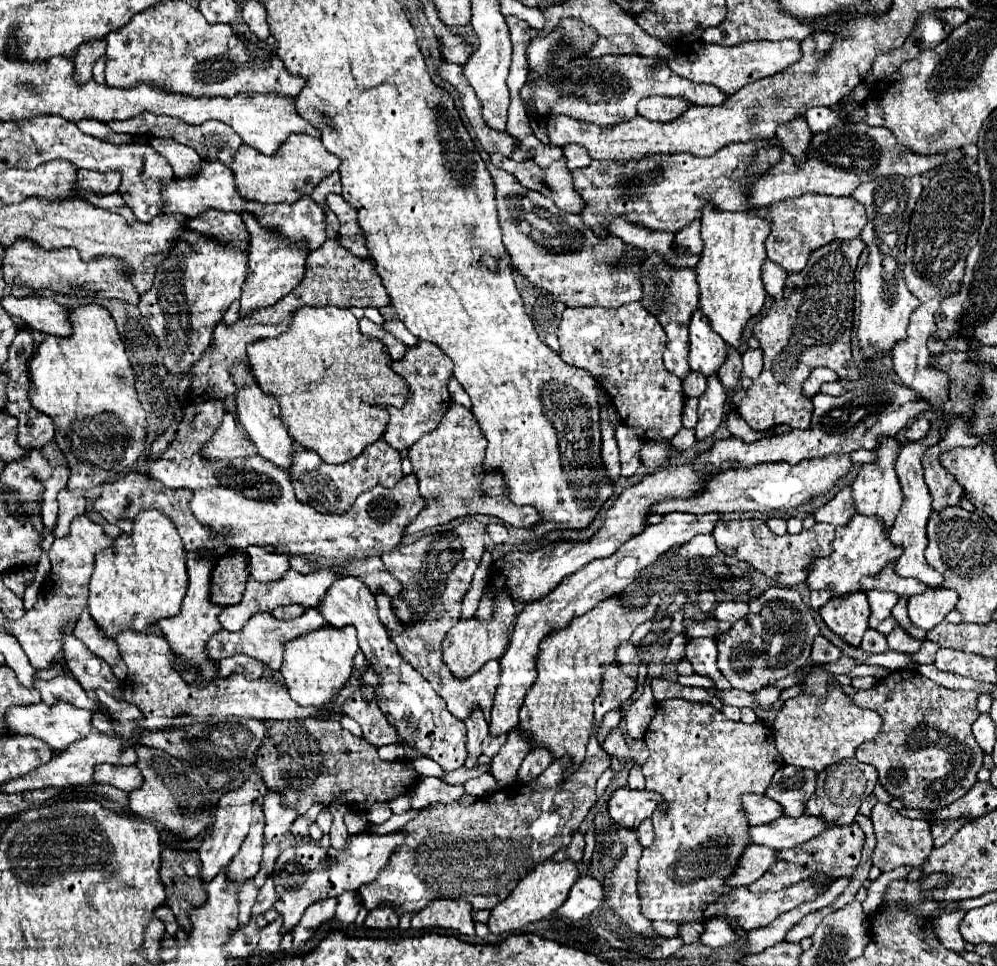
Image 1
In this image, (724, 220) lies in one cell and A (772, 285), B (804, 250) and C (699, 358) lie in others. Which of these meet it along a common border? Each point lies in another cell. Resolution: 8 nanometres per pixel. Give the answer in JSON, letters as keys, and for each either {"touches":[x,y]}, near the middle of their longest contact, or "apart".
{"A":{"touches":[761,277]},"B":{"touches":[769,232]},"C":{"touches":[711,326]}}

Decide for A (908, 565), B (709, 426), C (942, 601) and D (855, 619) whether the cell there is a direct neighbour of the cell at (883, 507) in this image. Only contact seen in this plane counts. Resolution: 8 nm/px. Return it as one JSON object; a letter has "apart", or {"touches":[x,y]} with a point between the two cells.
{"A":{"touches":[901,489]},"B":"apart","C":"apart","D":"apart"}

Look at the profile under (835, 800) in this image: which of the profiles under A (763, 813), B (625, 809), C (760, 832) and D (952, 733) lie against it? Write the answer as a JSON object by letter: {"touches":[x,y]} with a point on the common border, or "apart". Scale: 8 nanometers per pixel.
{"A":"apart","B":"apart","C":{"touches":[824,817]},"D":{"touches":[870,764]}}

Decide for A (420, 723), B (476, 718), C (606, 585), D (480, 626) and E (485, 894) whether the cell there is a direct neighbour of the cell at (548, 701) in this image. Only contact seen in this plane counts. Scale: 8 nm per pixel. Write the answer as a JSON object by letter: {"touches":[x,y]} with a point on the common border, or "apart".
{"A":"apart","B":"apart","C":{"touches":[546,635]},"D":"apart","E":{"touches":[593,719]}}

